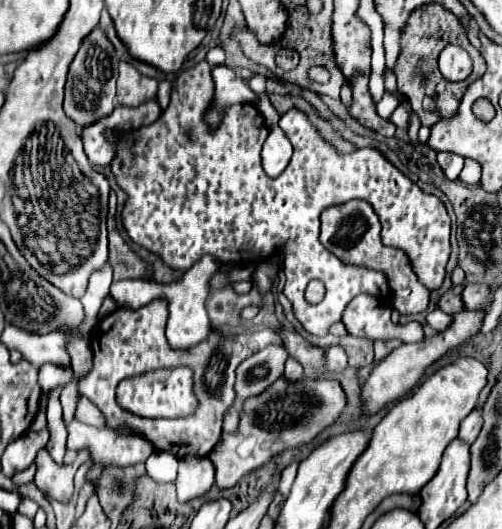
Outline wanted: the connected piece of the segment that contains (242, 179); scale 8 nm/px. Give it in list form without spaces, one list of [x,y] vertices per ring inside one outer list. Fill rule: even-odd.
[[[203,60],[193,68],[187,68],[185,72],[181,70],[177,74],[171,88],[169,108],[161,112],[161,116],[151,126],[131,132],[129,136],[111,138],[113,146],[117,146],[117,158],[113,158],[110,166],[117,178],[117,184],[129,196],[123,208],[123,224],[133,242],[141,244],[149,252],[159,254],[167,266],[179,270],[189,270],[205,254],[217,256],[221,264],[245,264],[245,260],[249,258],[251,264],[257,264],[261,260],[275,256],[279,246],[283,246],[285,248],[283,268],[287,274],[287,284],[283,292],[291,300],[293,312],[297,320],[303,324],[303,328],[313,336],[325,336],[331,324],[341,320],[345,306],[355,296],[371,294],[375,298],[389,296],[391,300],[391,288],[385,280],[385,274],[367,268],[345,266],[333,254],[329,254],[319,242],[321,212],[329,206],[345,204],[349,200],[359,198],[367,200],[378,215],[382,226],[380,233],[382,243],[385,246],[405,250],[409,254],[413,270],[429,290],[441,286],[445,278],[445,264],[451,252],[449,244],[451,220],[439,198],[421,192],[417,184],[413,184],[391,162],[387,162],[381,152],[373,148],[353,150],[351,154],[337,154],[337,150],[317,134],[307,116],[295,108],[289,110],[279,120],[279,126],[293,144],[291,162],[283,170],[283,174],[279,174],[277,178],[269,178],[261,166],[261,146],[267,138],[267,128],[261,122],[259,110],[249,104],[229,106],[223,112],[219,126],[211,130],[209,124],[205,122],[205,114],[211,106],[211,96],[213,96],[211,66],[209,62]],[[311,280],[321,280],[325,284],[325,298],[315,306],[309,306],[309,302],[305,300],[305,288]]]

